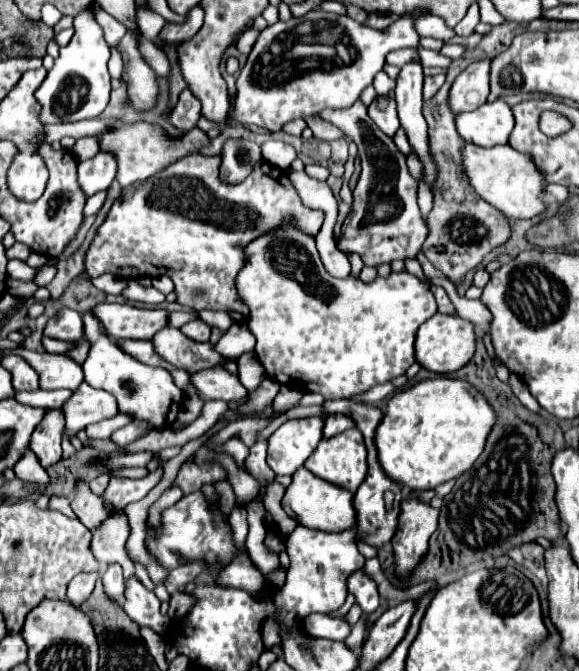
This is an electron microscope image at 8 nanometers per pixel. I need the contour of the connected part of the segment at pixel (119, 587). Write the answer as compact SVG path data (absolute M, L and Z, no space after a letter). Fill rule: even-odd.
M110 563L106 573L102 575L104 591L106 595L116 601L118 605L124 603L124 577L122 577L122 567L118 563Z

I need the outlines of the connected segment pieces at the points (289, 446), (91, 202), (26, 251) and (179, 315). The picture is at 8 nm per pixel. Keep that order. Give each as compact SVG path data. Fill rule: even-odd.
M322 417L290 419L268 439L268 465L276 475L292 475L322 439Z
M98 191L96 195L92 195L88 201L86 201L86 207L84 207L84 215L88 217L88 215L92 215L92 213L96 213L102 205L104 205L104 201L106 201L106 191Z
M16 242L11 248L6 250L6 257L8 260L20 259L25 261L31 253L32 250L28 246Z
M177 311L169 315L168 326L180 328L182 325L198 317L198 312Z

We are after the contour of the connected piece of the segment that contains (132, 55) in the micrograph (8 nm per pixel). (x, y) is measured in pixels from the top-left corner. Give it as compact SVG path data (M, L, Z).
M130 33L124 35L124 39L118 43L118 49L122 51L126 63L126 71L122 75L122 81L128 85L128 93L132 99L132 105L136 109L150 109L156 101L158 85L156 85L156 73L142 61L136 41Z

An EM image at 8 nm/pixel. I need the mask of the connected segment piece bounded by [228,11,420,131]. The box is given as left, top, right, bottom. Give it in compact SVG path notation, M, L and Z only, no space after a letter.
M310 11L308 15L294 17L286 23L278 21L260 31L246 65L236 81L236 97L230 103L228 117L240 123L254 123L268 131L280 131L284 123L294 119L306 119L322 109L346 109L358 101L360 93L372 83L374 75L384 67L384 59L390 51L402 47L418 47L418 33L412 27L410 15L404 15L388 29L372 29L352 21L346 15Z

